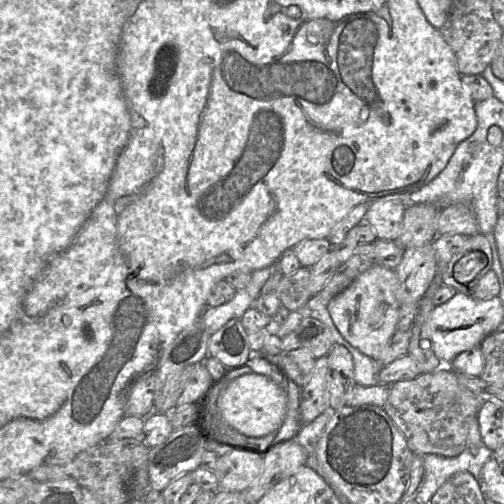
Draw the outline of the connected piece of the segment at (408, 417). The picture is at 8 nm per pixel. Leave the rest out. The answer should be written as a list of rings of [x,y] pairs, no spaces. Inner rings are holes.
[[[443,364],[434,372],[419,374],[414,379],[390,385],[389,397],[383,408],[405,436],[414,453],[454,457],[464,450],[469,427],[483,401],[459,383],[456,373],[449,365]]]

